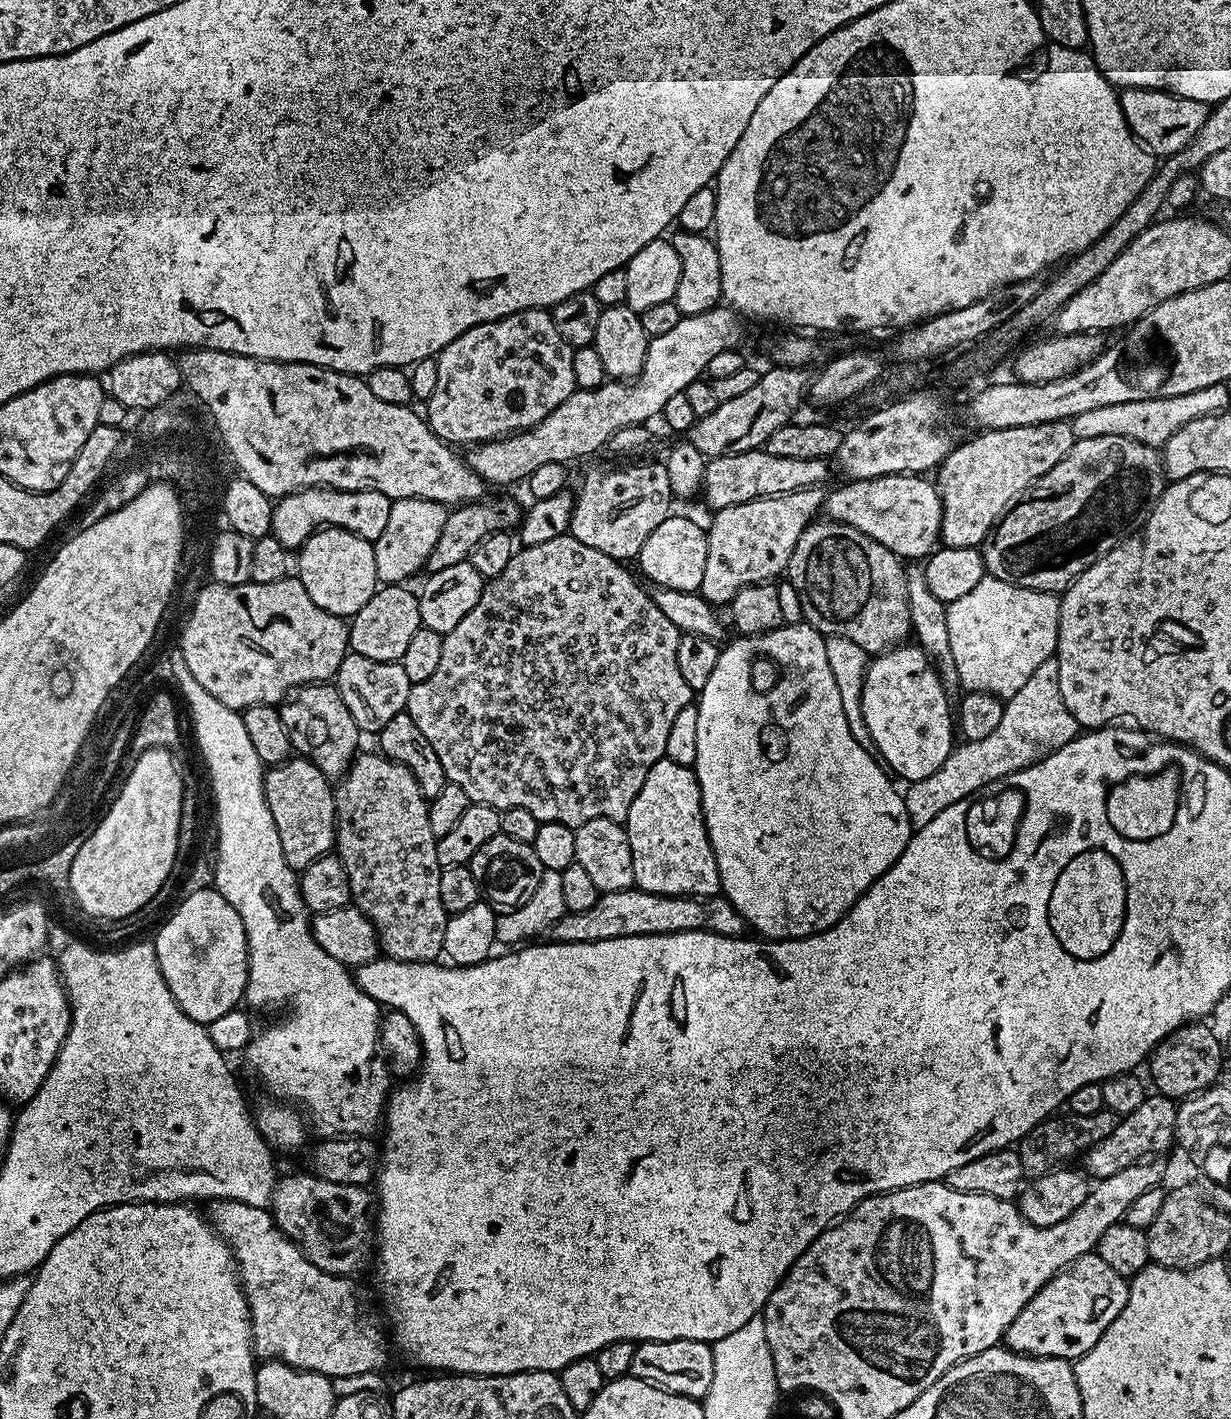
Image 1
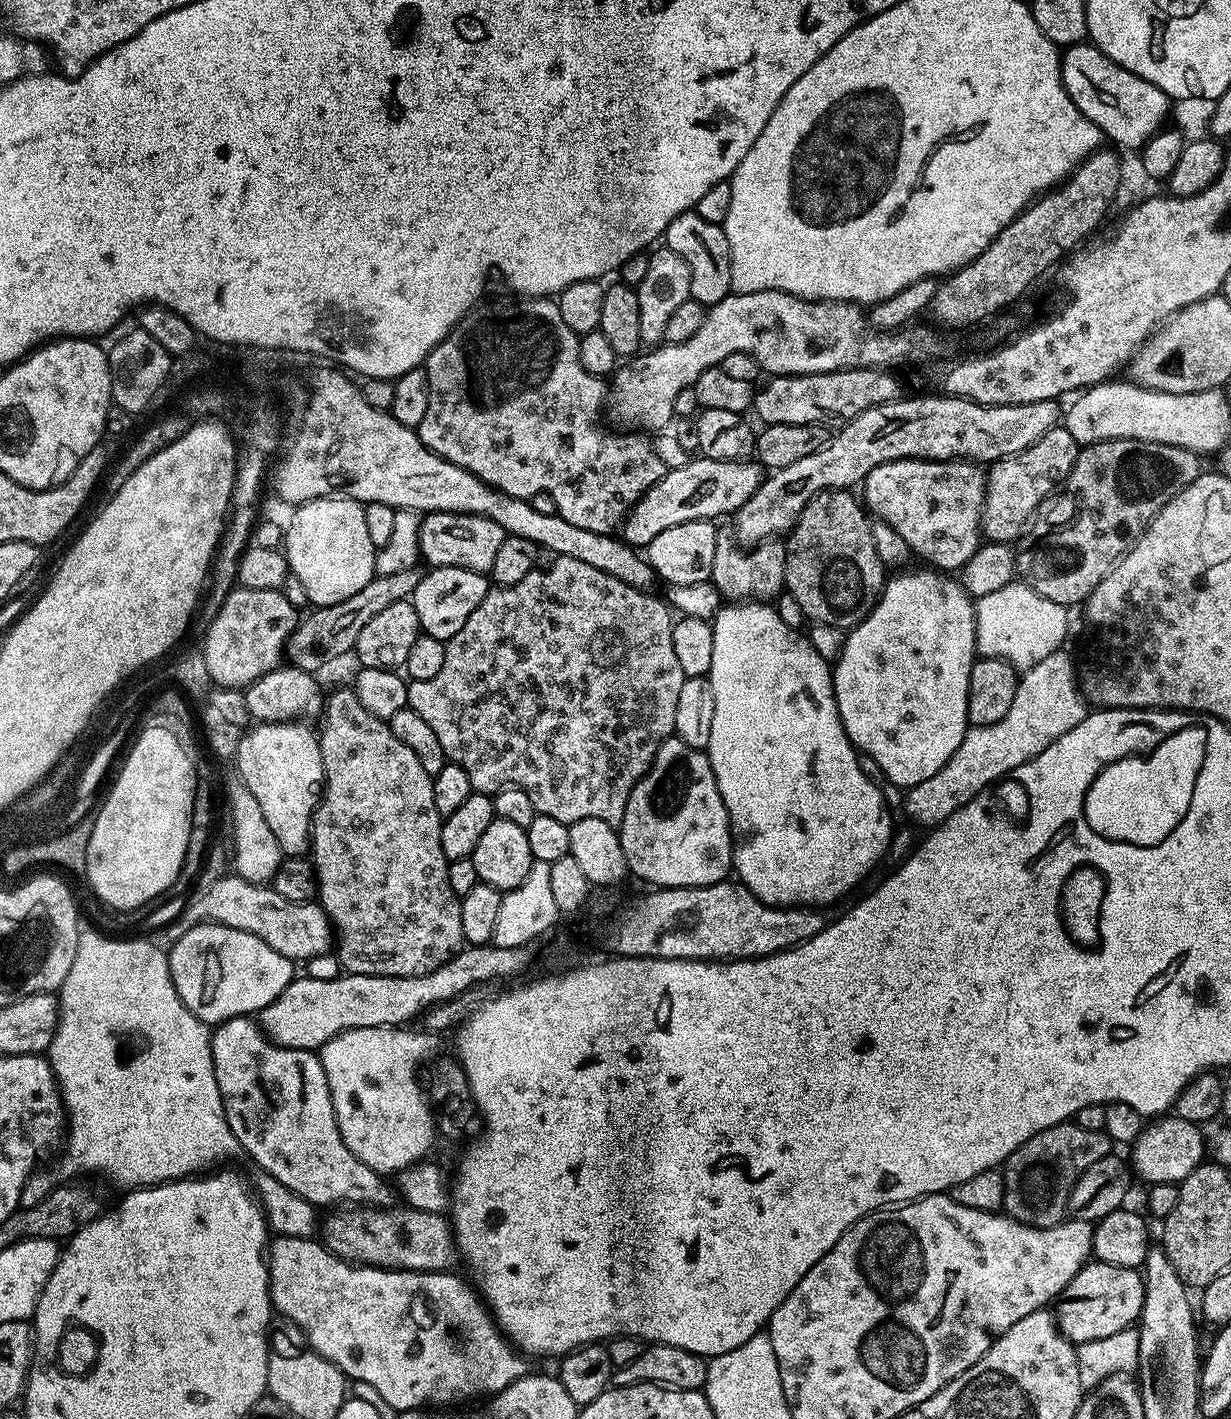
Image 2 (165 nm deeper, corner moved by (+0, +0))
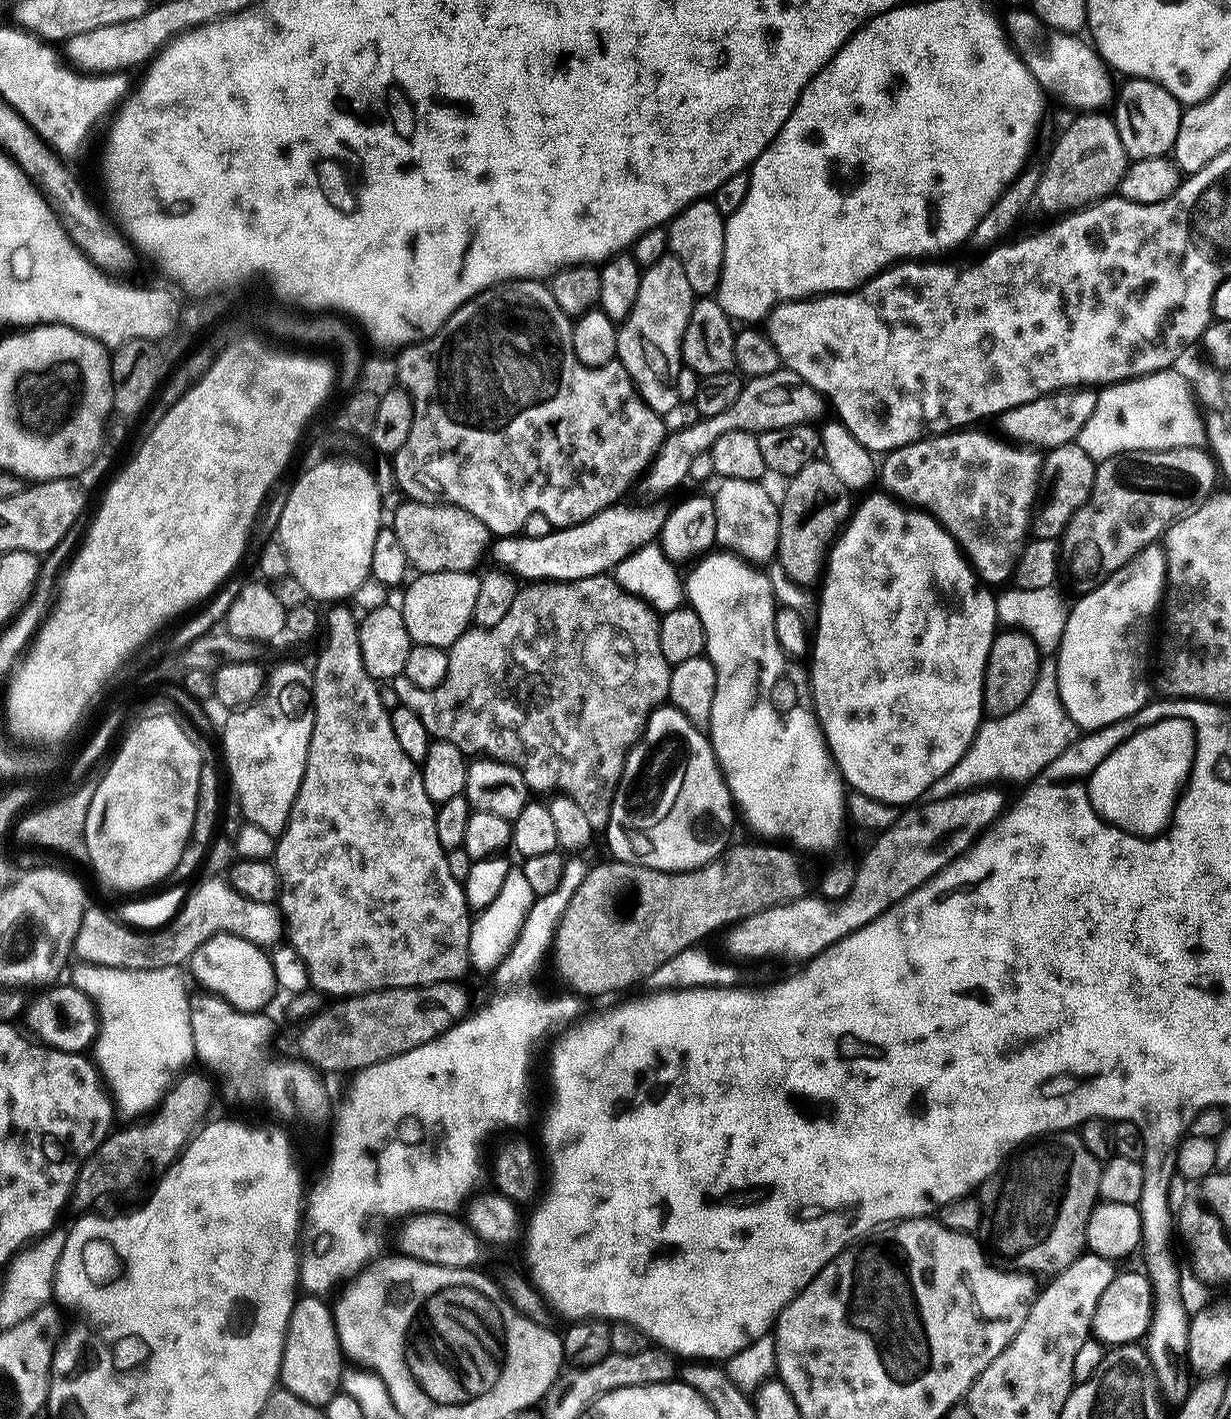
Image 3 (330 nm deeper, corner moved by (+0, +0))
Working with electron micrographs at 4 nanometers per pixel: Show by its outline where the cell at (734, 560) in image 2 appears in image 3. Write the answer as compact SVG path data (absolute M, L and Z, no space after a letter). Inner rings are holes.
M721 479L720 489L714 492L714 516L717 518L715 543L725 552L739 556L753 565L764 566L767 560L778 556L778 534L780 533L780 505L763 488L760 480Z

